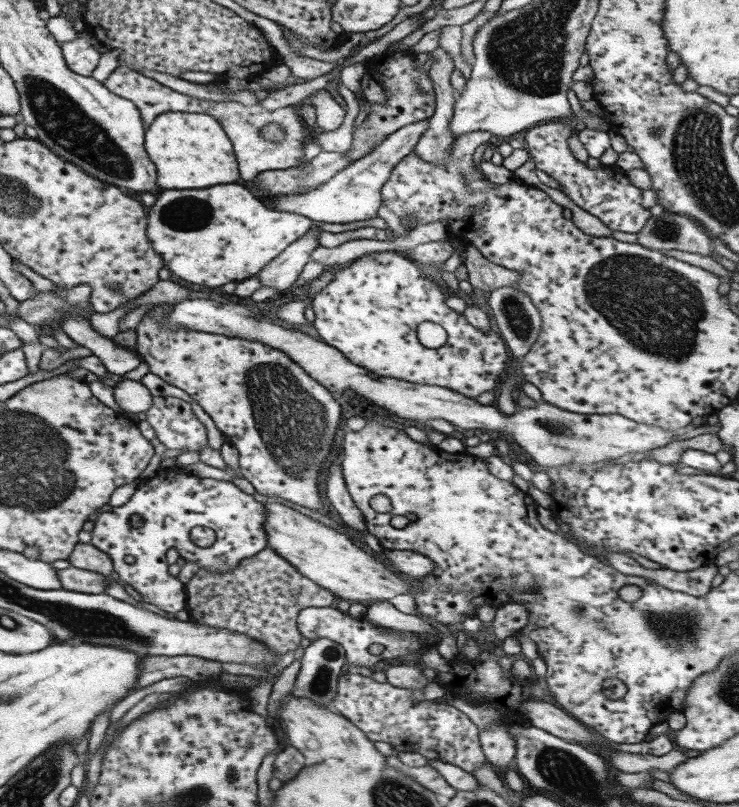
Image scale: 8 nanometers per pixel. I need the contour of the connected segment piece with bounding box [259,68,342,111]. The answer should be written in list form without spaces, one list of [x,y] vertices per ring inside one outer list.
[[[335,68],[332,72],[312,78],[302,84],[294,84],[286,86],[283,89],[271,91],[264,100],[259,100],[260,106],[265,109],[274,111],[289,105],[297,105],[306,100],[312,93],[320,89],[324,89],[328,82],[335,77],[341,76],[341,69]]]

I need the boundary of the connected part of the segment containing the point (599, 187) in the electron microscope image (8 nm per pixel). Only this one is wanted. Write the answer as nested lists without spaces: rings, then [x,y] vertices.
[[[561,120],[542,122],[528,129],[524,140],[535,167],[558,181],[558,185],[563,188],[562,192],[570,197],[576,206],[602,220],[612,231],[637,234],[651,216],[650,210],[641,205],[641,191],[626,178],[626,171],[616,165],[601,165],[592,170],[587,163],[580,162],[568,146],[568,136],[575,133],[572,126]]]

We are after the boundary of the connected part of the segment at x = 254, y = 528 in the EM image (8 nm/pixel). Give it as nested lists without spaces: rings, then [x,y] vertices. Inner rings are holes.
[[[176,466],[162,467],[154,477],[139,482],[128,502],[119,507],[103,509],[93,519],[95,526],[91,532],[92,543],[90,544],[112,559],[113,570],[119,574],[120,580],[124,580],[136,592],[140,592],[144,602],[172,613],[180,612],[185,607],[186,594],[185,585],[168,573],[166,552],[170,548],[176,548],[184,560],[196,562],[198,568],[226,574],[234,570],[244,558],[252,558],[268,544],[263,530],[266,521],[264,504],[242,491],[232,481],[198,478]],[[196,526],[212,529],[216,533],[216,542],[208,547],[197,546],[190,539],[190,531]],[[126,556],[134,556],[134,562],[130,564],[126,562]]]

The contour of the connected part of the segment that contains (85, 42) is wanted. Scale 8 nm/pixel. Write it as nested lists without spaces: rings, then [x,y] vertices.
[[[78,32],[75,38],[59,44],[67,67],[87,77],[92,76],[101,57],[101,52],[96,51],[90,43],[90,36],[87,32]]]

